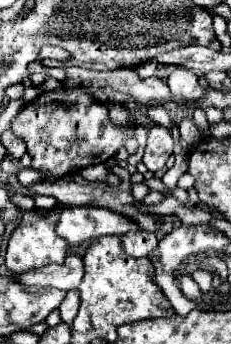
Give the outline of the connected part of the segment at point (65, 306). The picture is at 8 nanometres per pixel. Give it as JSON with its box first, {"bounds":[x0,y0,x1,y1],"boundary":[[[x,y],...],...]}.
{"bounds":[60,288,80,324],"boundary":[[[78,288],[74,290],[68,290],[62,304],[60,304],[60,314],[62,314],[62,322],[70,324],[78,312],[78,306],[80,306],[80,298],[78,298]]]}

